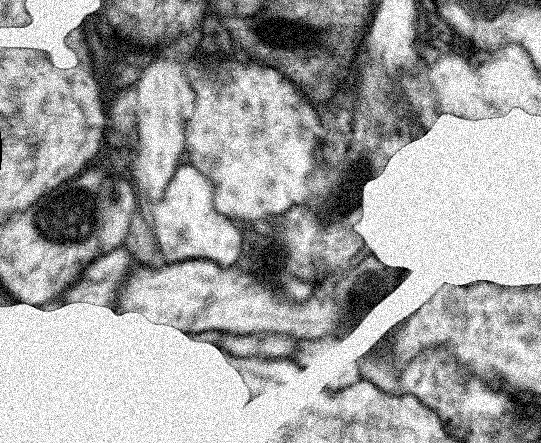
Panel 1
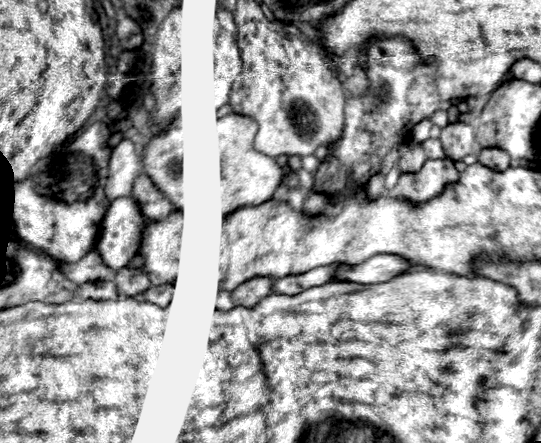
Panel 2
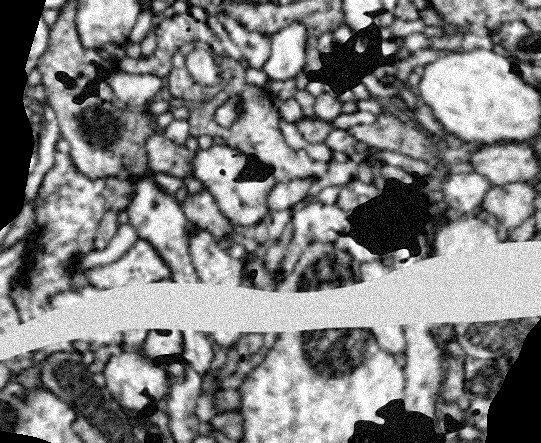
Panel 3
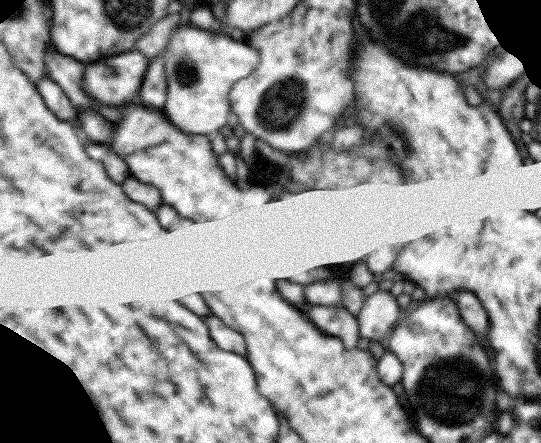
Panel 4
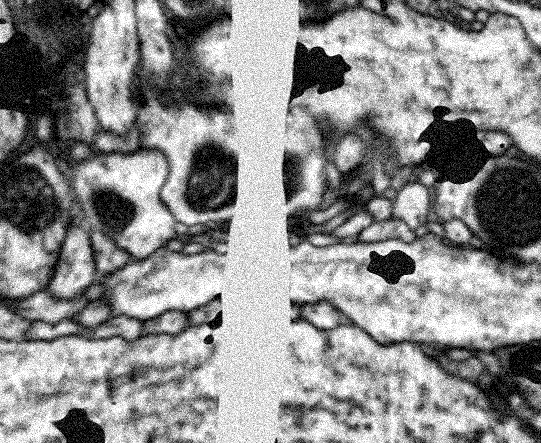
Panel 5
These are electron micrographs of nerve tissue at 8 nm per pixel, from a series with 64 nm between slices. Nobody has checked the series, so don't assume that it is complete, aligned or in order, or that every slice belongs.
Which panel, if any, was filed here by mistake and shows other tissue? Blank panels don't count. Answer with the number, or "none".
3

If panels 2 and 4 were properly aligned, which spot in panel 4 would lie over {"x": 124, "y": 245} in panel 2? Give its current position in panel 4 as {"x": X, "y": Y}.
{"x": 106, "y": 86}

